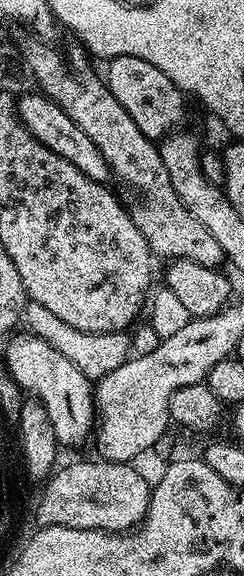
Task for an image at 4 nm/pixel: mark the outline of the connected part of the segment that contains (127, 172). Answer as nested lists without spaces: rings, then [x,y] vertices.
[[[32,43],[25,49],[24,63],[32,70],[36,87],[64,109],[67,117],[94,141],[109,163],[113,176],[140,194],[130,203],[130,214],[157,260],[192,259],[198,265],[219,268],[225,262],[222,249],[218,241],[214,241],[214,237],[210,237],[210,233],[190,217],[186,205],[178,201],[178,193],[174,193],[174,185],[170,185],[166,165],[162,165],[159,146],[148,139],[146,133],[134,125],[130,113],[118,105],[108,84],[92,68],[93,60],[83,46],[75,46],[69,49],[68,59],[44,43]]]

